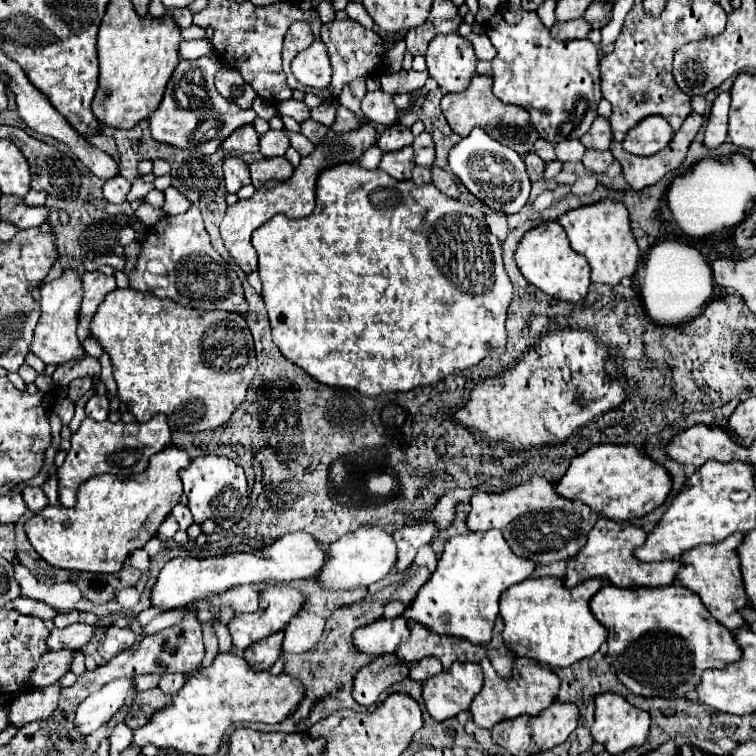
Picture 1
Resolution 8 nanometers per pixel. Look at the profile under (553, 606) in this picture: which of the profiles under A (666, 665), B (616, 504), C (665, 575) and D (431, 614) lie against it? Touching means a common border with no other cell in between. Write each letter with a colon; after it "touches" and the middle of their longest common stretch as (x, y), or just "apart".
A: touches (595, 616)
B: apart
C: touches (582, 581)
D: touches (508, 589)

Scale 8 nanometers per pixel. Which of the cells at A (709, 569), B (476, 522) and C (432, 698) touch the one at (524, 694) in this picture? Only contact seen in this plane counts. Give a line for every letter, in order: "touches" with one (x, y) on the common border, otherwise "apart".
A: apart
B: apart
C: touches (482, 684)

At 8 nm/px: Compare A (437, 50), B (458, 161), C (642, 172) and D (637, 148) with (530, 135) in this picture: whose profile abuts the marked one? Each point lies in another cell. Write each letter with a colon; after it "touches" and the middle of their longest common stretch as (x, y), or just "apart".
A: touches (465, 88)
B: touches (494, 139)
C: apart
D: apart

